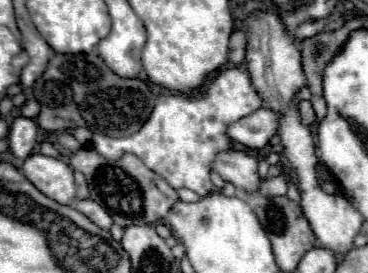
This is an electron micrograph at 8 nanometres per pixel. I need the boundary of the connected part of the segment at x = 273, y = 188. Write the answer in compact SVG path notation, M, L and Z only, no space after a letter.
M284 166L284 170L282 170L280 176L270 178L270 180L262 180L260 186L258 186L258 190L256 190L256 196L282 196L282 194L286 194L288 184L284 180L284 174L288 174L288 172L290 172L290 168Z

